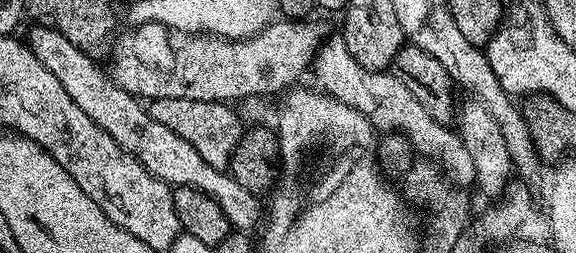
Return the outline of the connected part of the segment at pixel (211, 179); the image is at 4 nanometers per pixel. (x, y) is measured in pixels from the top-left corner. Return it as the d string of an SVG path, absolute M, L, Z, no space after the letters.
M35 24L31 27L27 44L34 56L68 91L69 98L106 130L130 156L140 160L145 170L175 188L196 188L209 194L209 198L213 198L217 206L221 206L232 229L251 228L258 220L260 223L260 197L256 193L245 190L245 186L241 186L241 182L234 180L226 171L209 166L209 162L205 162L189 142L153 119L142 101L117 86L110 75L97 66L90 53L78 49L51 26Z

